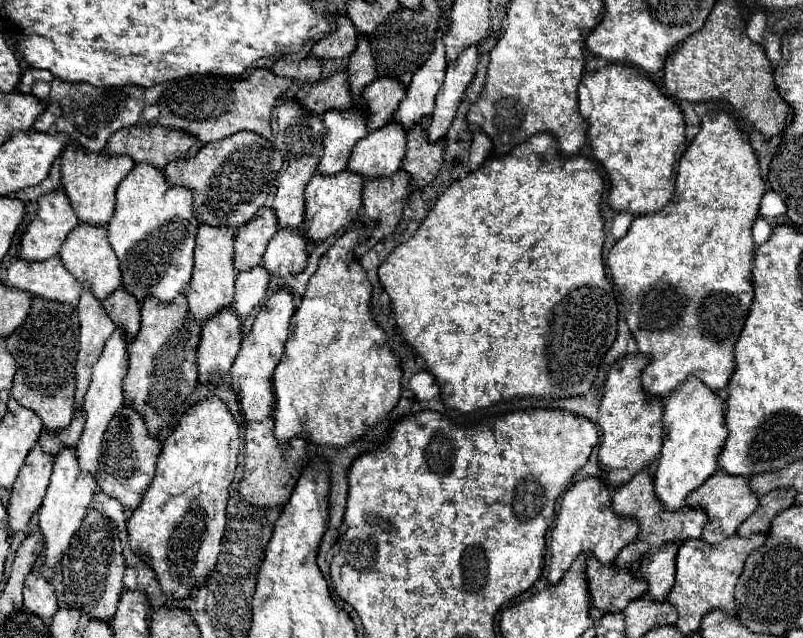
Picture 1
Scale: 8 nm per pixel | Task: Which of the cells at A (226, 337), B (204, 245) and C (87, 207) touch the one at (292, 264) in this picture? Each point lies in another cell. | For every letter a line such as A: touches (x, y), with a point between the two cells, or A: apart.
A: apart
B: apart
C: apart

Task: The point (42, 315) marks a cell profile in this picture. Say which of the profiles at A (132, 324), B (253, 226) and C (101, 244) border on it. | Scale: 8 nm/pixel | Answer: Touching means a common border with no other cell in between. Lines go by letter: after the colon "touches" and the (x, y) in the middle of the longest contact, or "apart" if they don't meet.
A: apart
B: apart
C: apart

